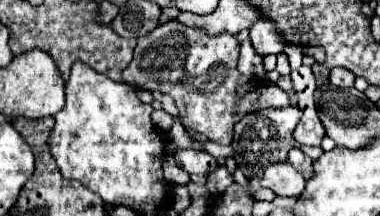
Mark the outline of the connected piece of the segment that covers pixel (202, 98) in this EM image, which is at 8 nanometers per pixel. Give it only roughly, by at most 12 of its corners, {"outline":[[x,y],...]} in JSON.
{"outline":[[178,19],[138,39],[122,79],[174,97],[180,123],[230,145],[286,91],[238,71],[240,43]]}

